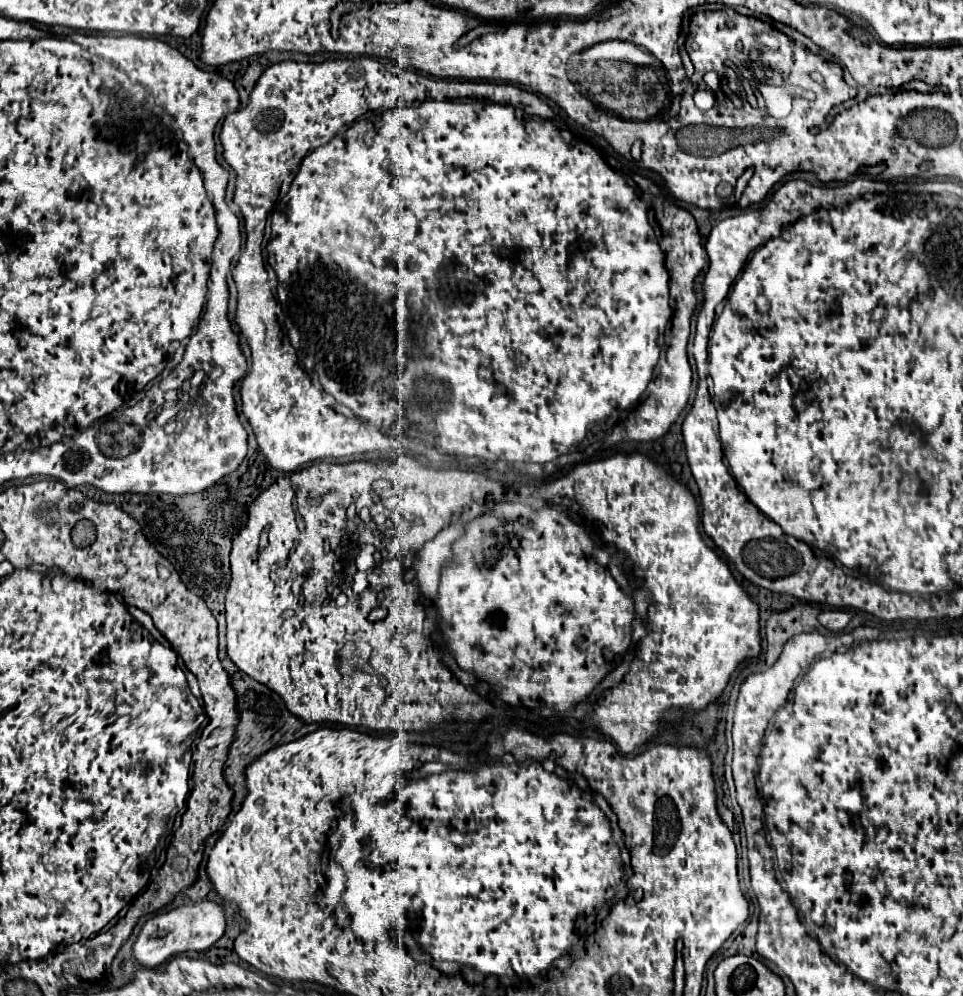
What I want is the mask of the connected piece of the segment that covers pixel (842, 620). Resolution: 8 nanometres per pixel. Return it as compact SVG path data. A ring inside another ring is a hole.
M821 611L819 613L819 623L825 627L825 629L829 629L829 631L843 631L845 629L845 625L851 621L851 613L849 611Z

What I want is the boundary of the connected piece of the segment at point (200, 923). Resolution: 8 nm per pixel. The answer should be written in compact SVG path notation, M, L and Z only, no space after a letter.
M199 901L199 903L187 903L183 907L171 909L167 913L153 915L141 929L133 953L137 961L145 967L159 967L167 959L171 959L177 953L185 951L205 951L213 943L217 943L225 933L225 913L223 907L215 901Z

